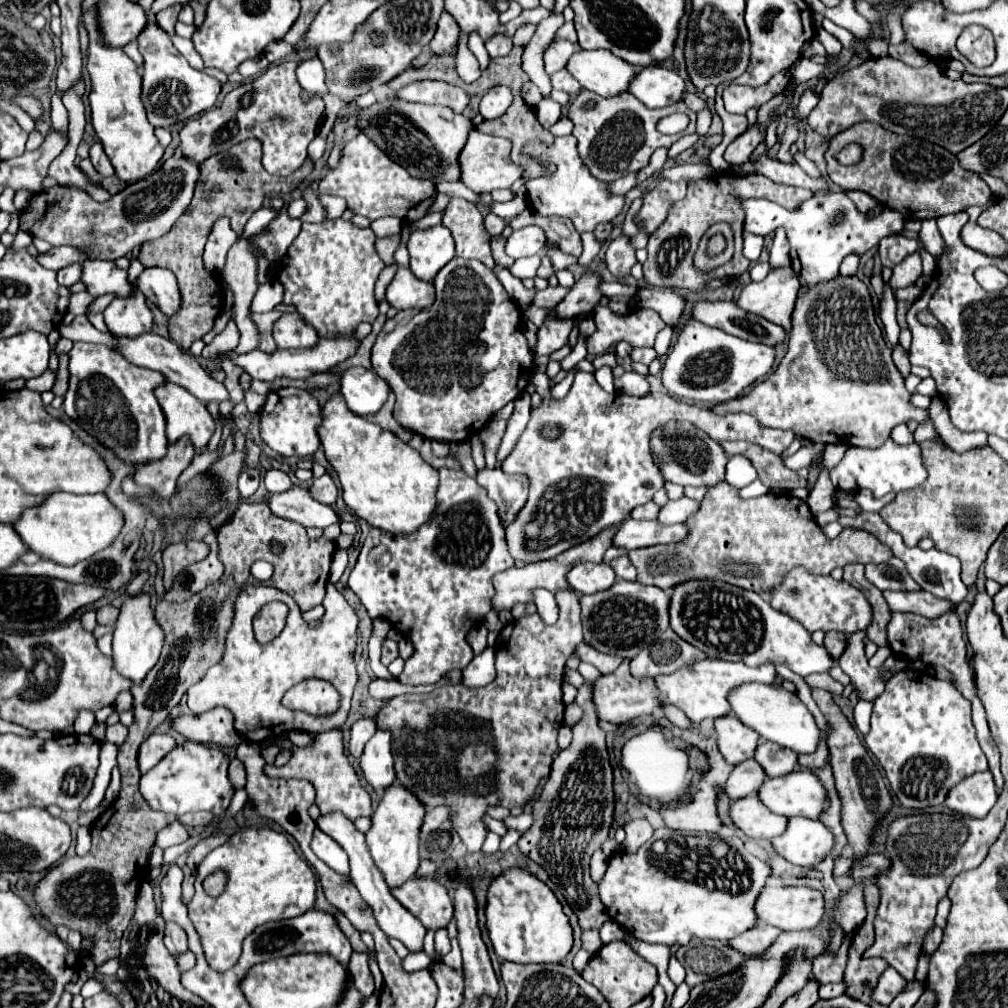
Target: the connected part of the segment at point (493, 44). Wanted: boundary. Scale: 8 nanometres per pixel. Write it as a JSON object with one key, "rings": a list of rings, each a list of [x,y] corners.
{"rings":[[[494,35],[494,39],[490,39],[490,43],[486,43],[486,49],[488,49],[488,53],[490,53],[492,59],[504,57],[504,55],[508,55],[510,49],[512,49],[512,39]]]}

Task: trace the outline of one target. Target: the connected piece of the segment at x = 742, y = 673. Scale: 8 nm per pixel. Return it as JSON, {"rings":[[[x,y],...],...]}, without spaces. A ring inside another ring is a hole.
{"rings":[[[706,657],[706,659],[696,661],[694,665],[680,667],[678,671],[670,675],[658,675],[654,677],[654,683],[658,691],[664,693],[672,705],[682,709],[692,723],[700,723],[702,719],[716,719],[716,717],[732,713],[726,701],[726,695],[732,687],[740,683],[750,683],[750,681],[770,685],[774,677],[776,677],[776,671],[774,671],[774,665],[770,663],[760,665],[760,667],[746,667],[744,663],[738,663],[738,661],[722,661],[722,659]]]}

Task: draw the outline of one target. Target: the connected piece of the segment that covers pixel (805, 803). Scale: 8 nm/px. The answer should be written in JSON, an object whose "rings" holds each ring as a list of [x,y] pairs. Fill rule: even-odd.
{"rings":[[[792,771],[782,777],[768,777],[758,789],[758,799],[776,815],[818,819],[826,807],[826,791],[810,771]]]}

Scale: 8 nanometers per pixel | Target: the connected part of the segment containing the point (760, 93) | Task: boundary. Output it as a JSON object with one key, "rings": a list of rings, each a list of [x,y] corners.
{"rings":[[[782,71],[778,75],[774,75],[766,85],[762,87],[746,87],[746,85],[736,85],[730,83],[728,87],[724,87],[724,107],[730,113],[746,113],[750,107],[760,107],[766,101],[770,101],[774,95],[782,93],[786,89],[790,73]]]}

